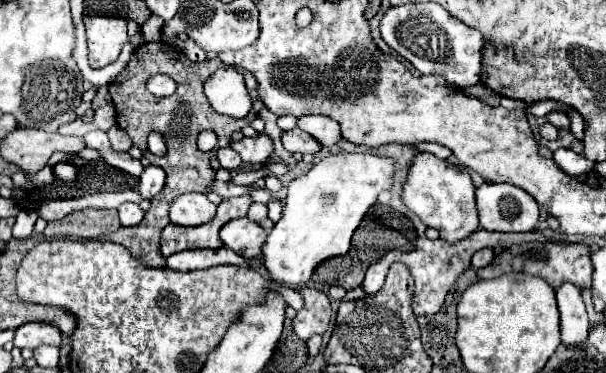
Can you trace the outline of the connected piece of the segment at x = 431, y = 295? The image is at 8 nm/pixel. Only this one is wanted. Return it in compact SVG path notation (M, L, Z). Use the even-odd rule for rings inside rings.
M479 229L475 235L459 241L457 245L447 245L443 243L441 239L427 239L427 237L419 237L417 239L417 249L413 251L389 251L387 255L383 255L377 263L373 263L367 273L365 273L365 281L363 281L363 291L365 295L375 295L381 287L383 287L383 281L385 281L385 275L387 275L387 269L391 263L395 261L401 261L409 267L413 279L415 279L415 295L413 295L413 311L417 317L431 317L435 313L439 313L439 309L443 307L445 303L445 297L447 293L451 291L451 287L457 283L457 279L463 275L463 271L469 267L469 261L473 257L475 251L481 251L483 247L491 247L493 251L495 249L507 249L511 245L519 245L519 243L559 243L559 239L547 239L543 233L539 231L529 231L529 233L491 233L491 231L485 231L485 229Z

